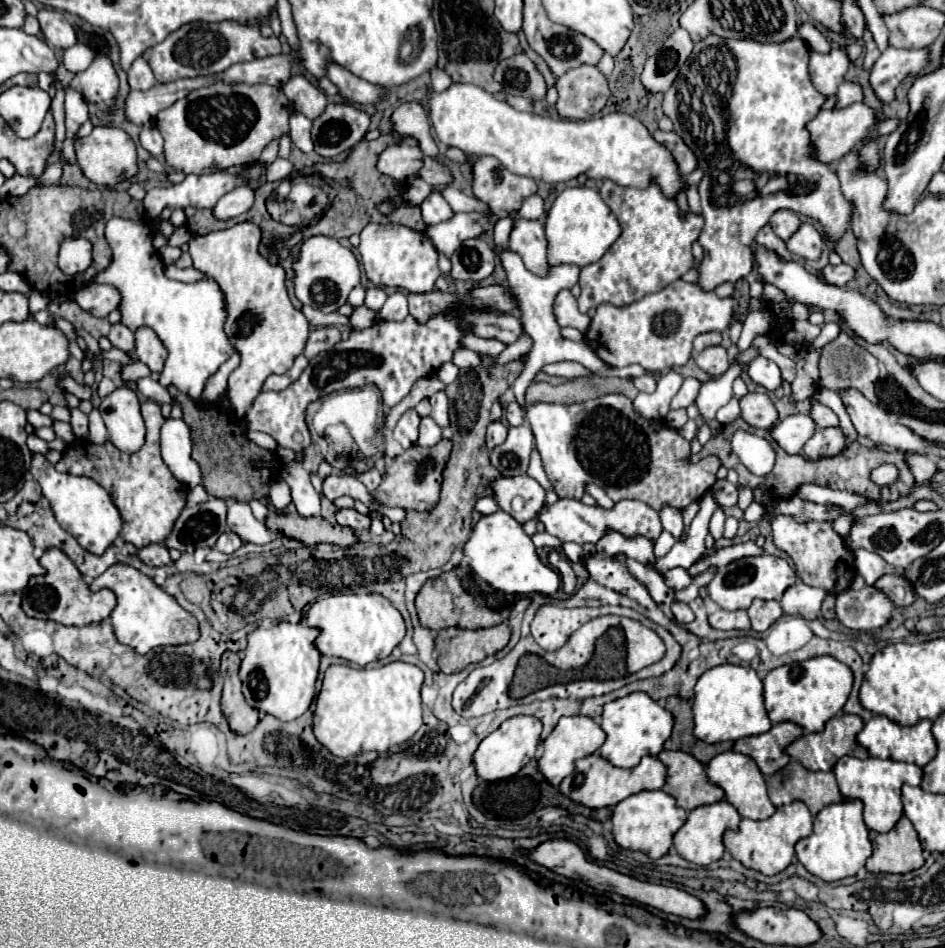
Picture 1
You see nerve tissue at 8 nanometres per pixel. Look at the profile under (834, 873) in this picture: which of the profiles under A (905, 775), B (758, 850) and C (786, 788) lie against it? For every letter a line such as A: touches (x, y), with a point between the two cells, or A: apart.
A: touches (862, 809)
B: touches (803, 838)
C: touches (829, 804)

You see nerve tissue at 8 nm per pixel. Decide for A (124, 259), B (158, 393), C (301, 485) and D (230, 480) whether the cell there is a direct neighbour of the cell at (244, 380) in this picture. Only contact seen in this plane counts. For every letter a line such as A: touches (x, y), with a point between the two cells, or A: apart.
A: touches (224, 312)
B: apart
C: apart
D: touches (231, 410)

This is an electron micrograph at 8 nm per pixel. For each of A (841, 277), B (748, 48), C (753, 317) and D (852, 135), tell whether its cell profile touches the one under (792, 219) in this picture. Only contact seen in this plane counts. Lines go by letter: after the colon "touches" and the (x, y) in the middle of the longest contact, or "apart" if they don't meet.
A: apart
B: touches (785, 208)
C: apart
D: apart

